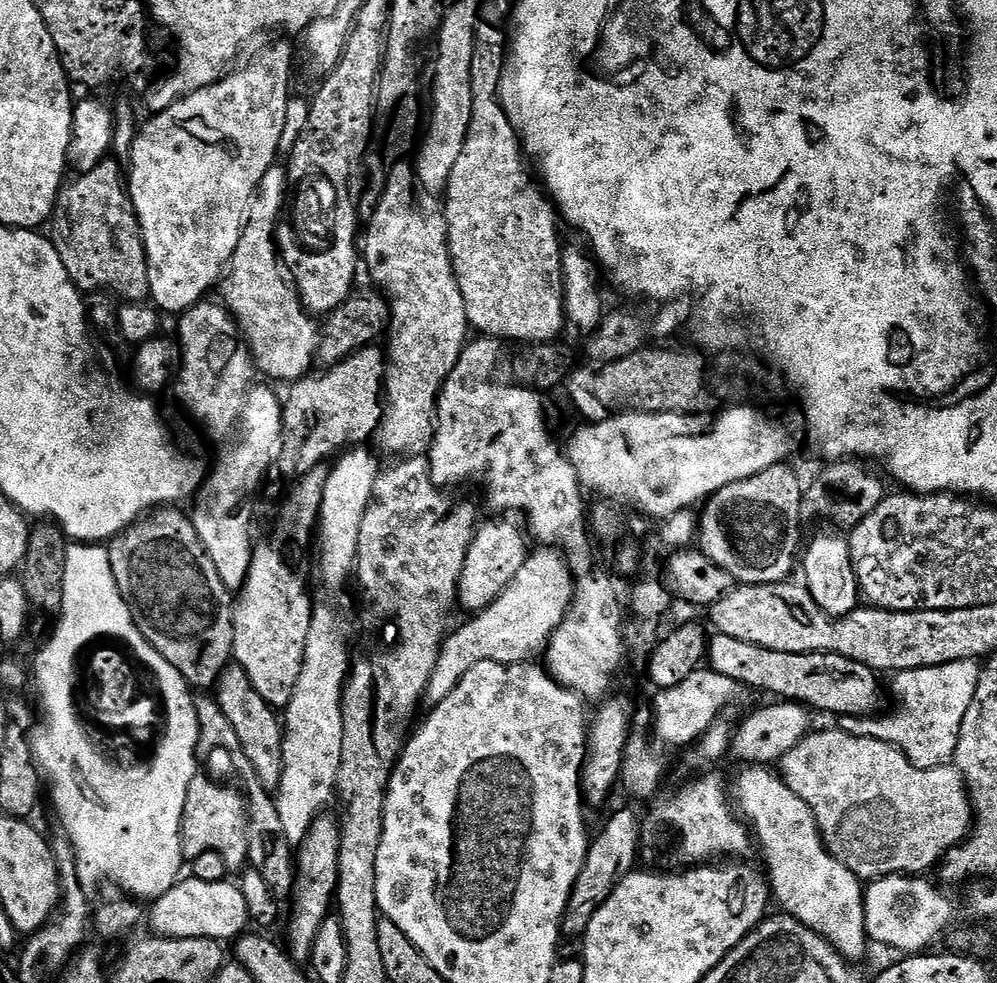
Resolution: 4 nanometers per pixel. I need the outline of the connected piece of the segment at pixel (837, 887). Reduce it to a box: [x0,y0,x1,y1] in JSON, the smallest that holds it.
[736,766,870,962]

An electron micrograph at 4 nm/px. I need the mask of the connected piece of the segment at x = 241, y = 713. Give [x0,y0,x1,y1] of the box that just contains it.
[219,666,284,786]

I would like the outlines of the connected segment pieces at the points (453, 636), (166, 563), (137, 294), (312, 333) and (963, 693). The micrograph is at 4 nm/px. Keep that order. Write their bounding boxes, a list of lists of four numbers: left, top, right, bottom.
[[426,546,576,706],[107,506,234,690],[50,158,150,302],[222,164,318,382],[838,660,981,768]]

